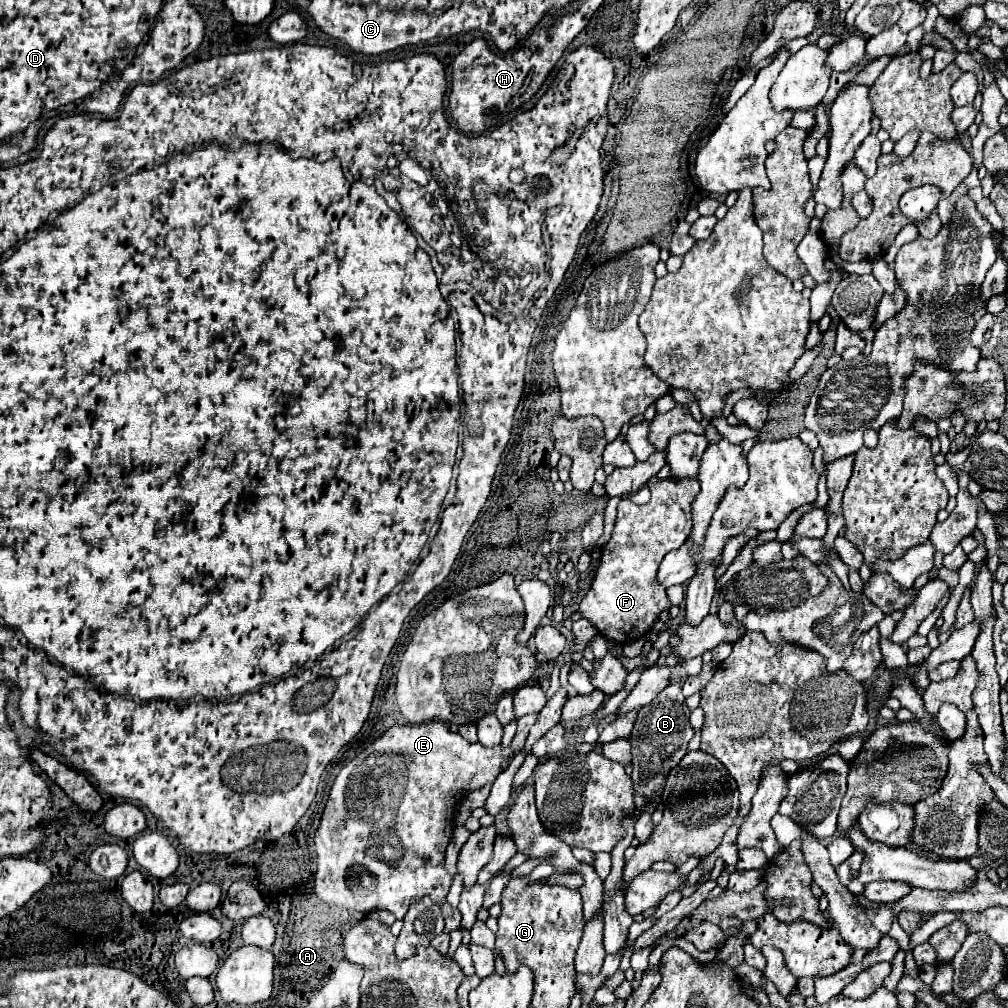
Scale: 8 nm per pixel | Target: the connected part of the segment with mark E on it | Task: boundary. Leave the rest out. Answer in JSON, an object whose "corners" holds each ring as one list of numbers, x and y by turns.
{"corners":[[536,713,520,717,518,731,508,747,484,747,482,743,470,743,442,721,390,727,358,757,346,763,332,785,320,827,314,835,318,855,318,885,314,879,316,895,332,905,342,905,354,911,386,909,396,919,402,919,410,903,424,895,440,905,452,885,452,877,444,867,444,851,455,827,454,805,462,793,494,783,502,763,522,751,528,731,536,719]]}

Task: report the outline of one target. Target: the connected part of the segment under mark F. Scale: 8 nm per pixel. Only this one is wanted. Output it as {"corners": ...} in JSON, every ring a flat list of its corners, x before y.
{"corners":[[674,479,648,481,652,493,646,505,630,503,622,499,610,541,602,547,600,567,592,581,592,587,580,601,582,617,586,617,608,641,624,645,646,635,658,613,668,611,672,605,664,589,656,583,656,571,662,557,684,545,692,531,692,501,696,499,700,485,696,479,676,483]]}

